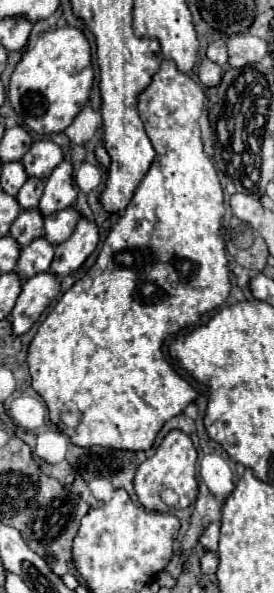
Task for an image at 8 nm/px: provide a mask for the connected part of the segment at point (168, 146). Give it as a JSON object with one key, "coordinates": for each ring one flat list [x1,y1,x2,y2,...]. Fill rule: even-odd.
{"coordinates":[[161,61,159,71,151,77,151,83,147,85,147,89,143,89,137,97,137,109,141,115,141,121,145,125,147,137,151,139,153,147,155,147,155,161,149,169,149,173,143,177,141,185,137,187,131,203,127,205,127,209,121,213,119,221,113,225,109,237,105,239,99,257,95,261,95,265,85,273,85,277,81,281,77,281,67,293,63,293,63,297,55,303,55,307,51,309,51,313,47,315,47,319,41,323,35,339,29,345,27,351,27,363,29,363,29,371,31,371,31,379,33,379,33,389,43,397,43,401,49,407,49,419,63,431,69,435,69,439,79,445,79,447,93,447,93,445,101,445,101,447,109,447,109,449,129,449,129,451,147,451,153,447,157,433,161,431,161,427,181,415,185,411,185,407,189,403,195,401,195,397,199,397,199,393,181,377,177,375,177,371,173,369,173,365,167,359,165,353,165,341,175,335,177,331,199,323,199,319,207,313,213,311,217,307,221,307,229,293,231,293,231,271,229,271,229,261,227,261,227,253,225,253,225,241,221,237,221,217,225,213,225,201,223,201,223,189,219,183,219,177,215,173,215,167,211,163,211,159,205,155,203,151,203,141,201,141,201,131,199,131,199,117,205,109,205,93,203,87,199,83,195,83,189,75,183,75,177,71,173,61]]}

